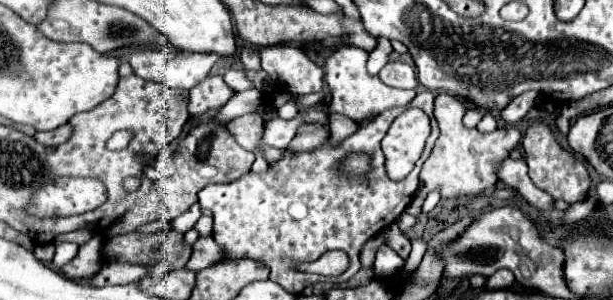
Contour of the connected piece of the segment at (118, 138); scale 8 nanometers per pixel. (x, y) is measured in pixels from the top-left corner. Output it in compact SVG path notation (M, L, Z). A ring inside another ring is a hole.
M119 130L119 132L115 132L115 134L107 140L106 146L109 150L123 150L128 146L132 137L133 132L129 132L129 130Z

